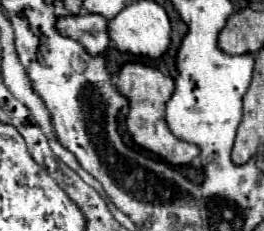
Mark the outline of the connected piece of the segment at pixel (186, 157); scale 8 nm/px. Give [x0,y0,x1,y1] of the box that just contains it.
[117,62,199,166]

